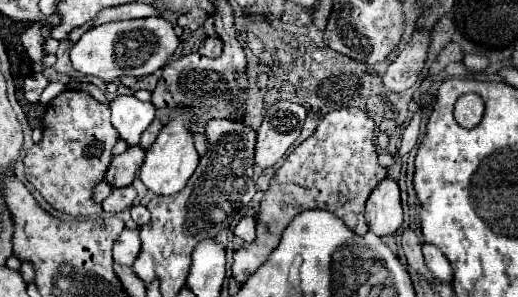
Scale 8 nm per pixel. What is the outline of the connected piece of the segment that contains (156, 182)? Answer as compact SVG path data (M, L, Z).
M187 106L175 108L169 122L161 128L159 136L155 138L155 142L147 150L143 166L139 168L139 176L151 192L171 196L187 186L187 180L193 176L193 172L199 164L199 154L193 146L193 130L191 130L191 126L195 122L197 122L197 114L193 108L187 108Z

